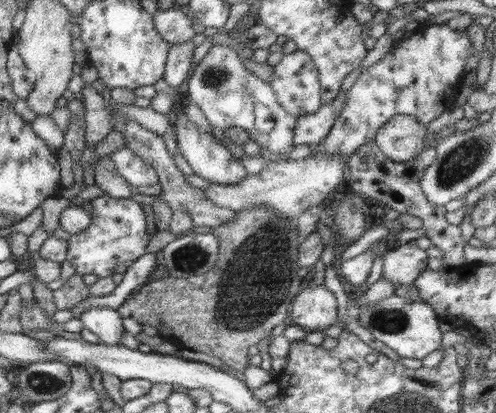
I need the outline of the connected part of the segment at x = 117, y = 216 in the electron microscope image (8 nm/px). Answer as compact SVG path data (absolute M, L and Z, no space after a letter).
M102 196L88 201L88 204L90 225L83 232L68 238L65 259L80 276L93 273L97 278L110 277L115 266L128 266L144 254L146 244L150 241L146 234L146 216L140 202Z

